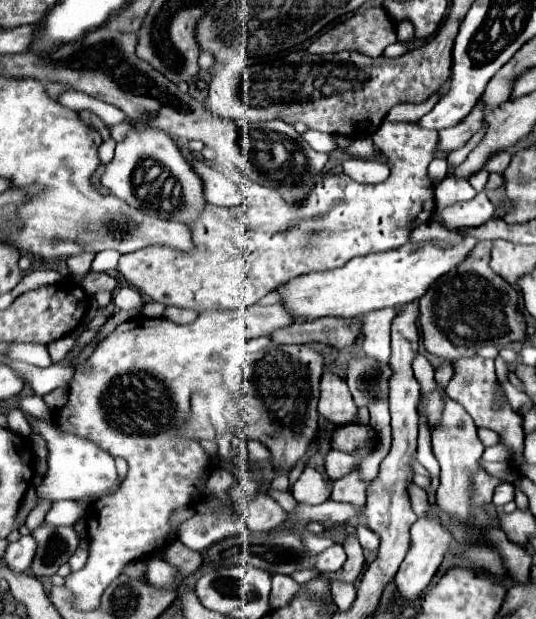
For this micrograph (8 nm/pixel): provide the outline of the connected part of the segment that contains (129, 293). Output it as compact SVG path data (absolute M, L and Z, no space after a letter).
M122 287L114 295L114 305L134 317L136 311L140 311L140 307L144 305L144 297L134 287Z

